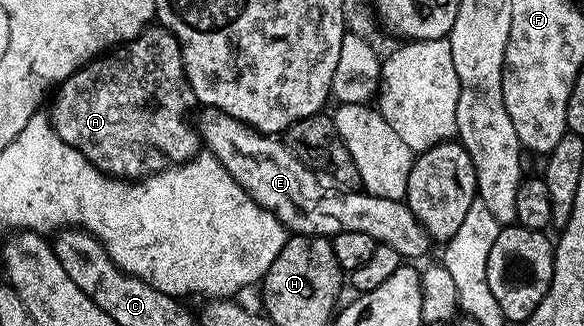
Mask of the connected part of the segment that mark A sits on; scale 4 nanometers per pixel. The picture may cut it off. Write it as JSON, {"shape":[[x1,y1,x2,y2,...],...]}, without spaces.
{"shape":[[149,25,141,31,140,36,136,39,131,39,129,43,117,46,115,49,101,54,99,57,93,59,91,63,85,63,69,79,59,84,55,95,56,100,52,103,50,118,52,120,52,127,58,133,58,137,62,137,62,141,66,141,66,145,78,149,99,171,103,171,109,177,125,181,140,181,149,175,166,171,169,167,178,167,181,163,186,163,188,160,196,158,198,152,201,150,202,140,197,128,193,124,192,127,188,124,188,106,193,106,194,96,192,94,192,86,189,85,188,78,184,72,184,54,180,48,180,42,165,27]]}

